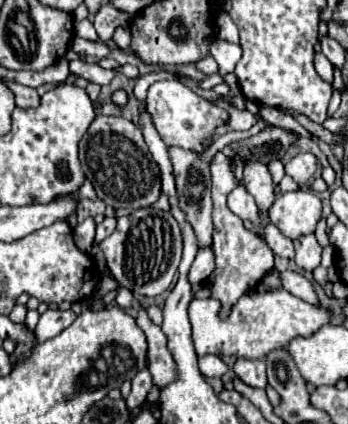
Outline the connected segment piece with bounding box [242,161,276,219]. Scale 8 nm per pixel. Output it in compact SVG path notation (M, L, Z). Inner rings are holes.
M248 161L244 167L244 181L242 185L246 191L256 199L256 205L262 213L264 219L268 219L268 207L274 203L276 193L274 193L274 181L264 163Z

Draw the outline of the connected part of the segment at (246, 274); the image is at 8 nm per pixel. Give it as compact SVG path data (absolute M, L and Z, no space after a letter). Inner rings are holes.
M222 151L212 159L212 200L213 212L212 221L214 225L212 251L214 251L214 271L206 279L206 287L210 289L210 297L218 299L222 303L220 319L228 317L228 311L238 303L238 299L252 289L256 289L256 283L274 267L274 253L272 249L252 231L248 231L242 225L242 219L234 215L228 205L226 197L236 187L234 171L230 169L228 159L222 155Z

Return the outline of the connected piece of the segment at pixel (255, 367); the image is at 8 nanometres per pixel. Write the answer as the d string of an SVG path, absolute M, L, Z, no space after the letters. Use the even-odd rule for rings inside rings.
M238 359L234 365L234 373L250 387L266 387L266 363L262 361L250 361L250 359Z

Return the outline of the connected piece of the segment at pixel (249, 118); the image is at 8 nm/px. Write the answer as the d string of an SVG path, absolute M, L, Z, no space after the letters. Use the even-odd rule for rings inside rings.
M220 101L218 103L220 107L224 107L224 109L228 109L228 113L230 113L230 123L218 126L210 139L206 139L204 144L206 147L210 147L212 143L218 139L223 133L228 131L248 131L254 123L256 123L256 117L252 115L252 113L248 113L248 111L238 111L238 109L234 109L234 107L230 107L230 105L226 105L224 101Z

